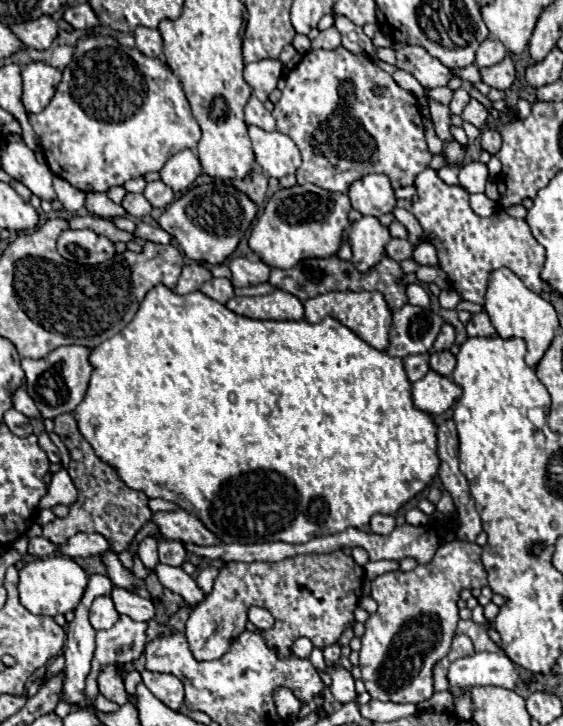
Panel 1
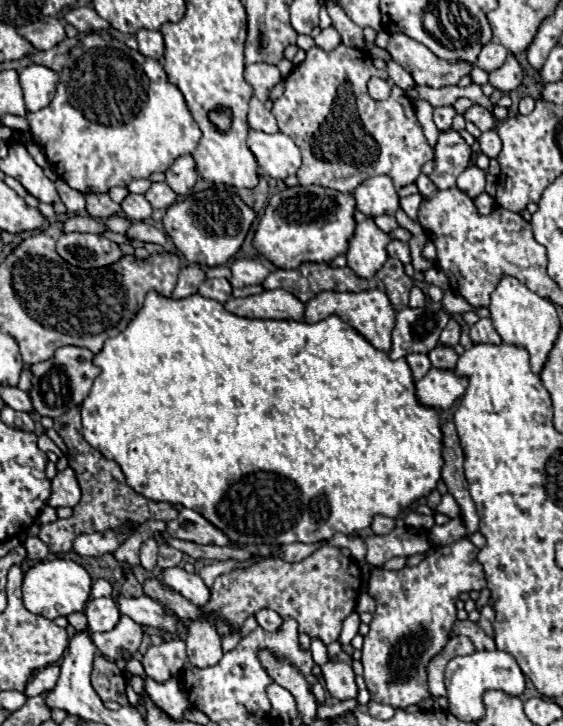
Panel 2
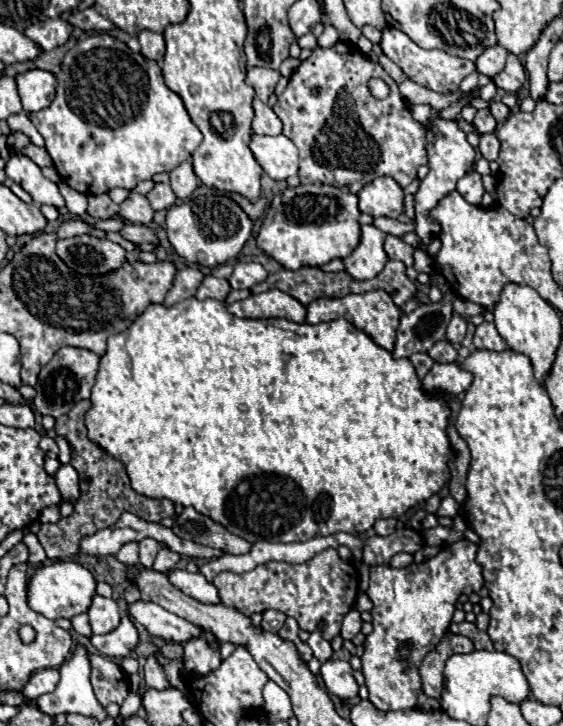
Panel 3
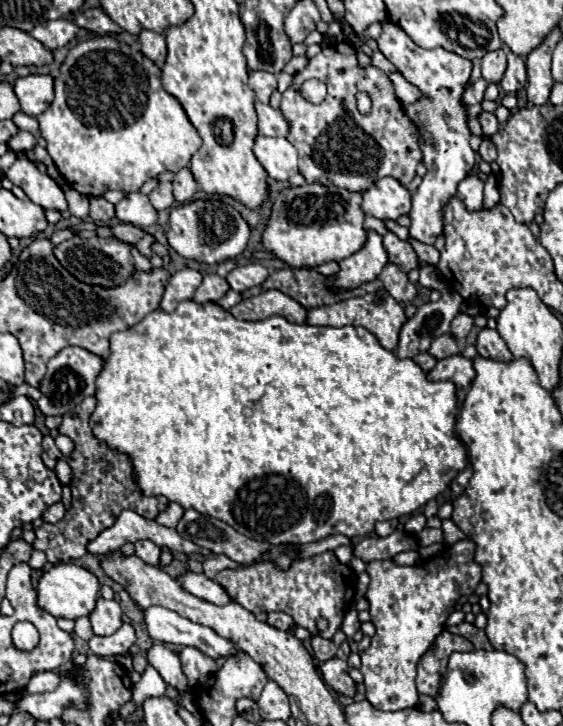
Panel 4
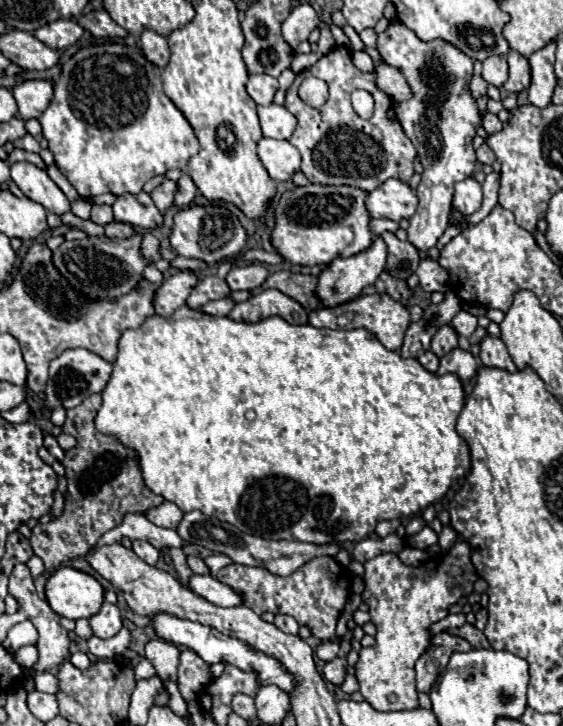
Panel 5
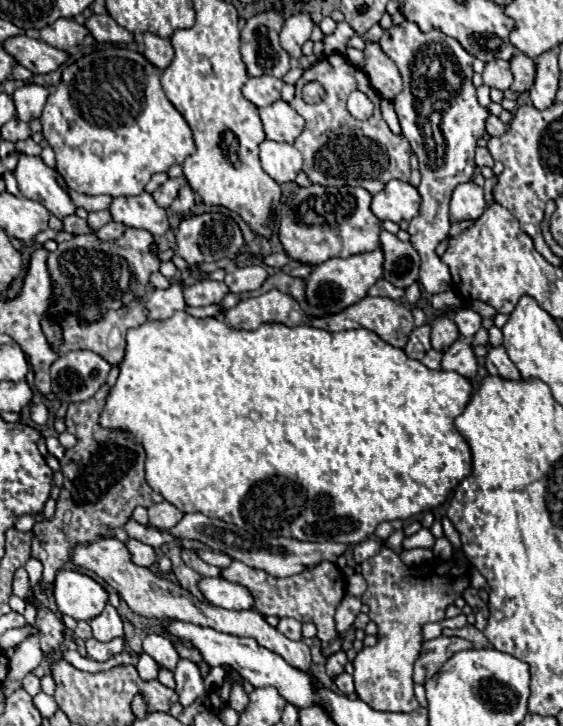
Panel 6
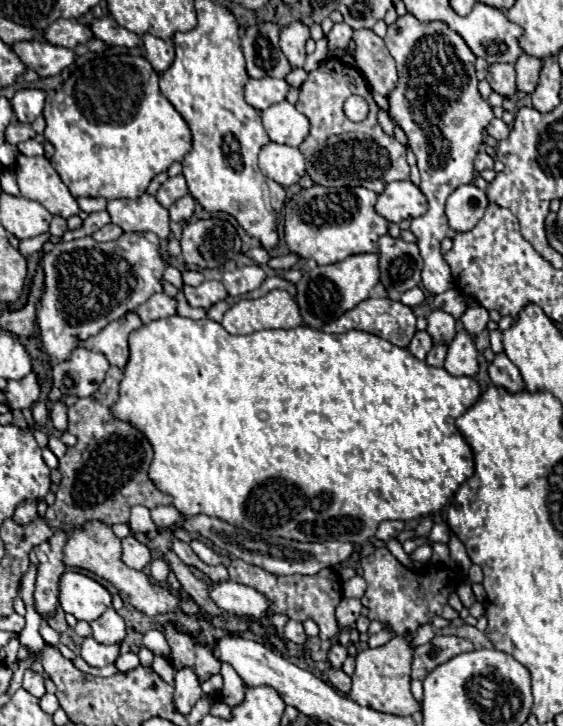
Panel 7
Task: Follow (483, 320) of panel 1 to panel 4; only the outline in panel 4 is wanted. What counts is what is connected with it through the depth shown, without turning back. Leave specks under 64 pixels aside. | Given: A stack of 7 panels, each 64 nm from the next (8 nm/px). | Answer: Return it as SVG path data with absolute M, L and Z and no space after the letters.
M484 328L478 334L478 342L476 342L478 354L490 360L500 360L500 362L512 362L512 354L506 346L506 342L500 338L500 334L496 330Z

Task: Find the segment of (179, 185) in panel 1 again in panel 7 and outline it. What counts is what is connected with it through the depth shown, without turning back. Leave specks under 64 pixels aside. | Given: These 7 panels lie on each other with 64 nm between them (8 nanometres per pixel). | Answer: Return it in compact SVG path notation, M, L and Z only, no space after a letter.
M190 194L180 198L178 202L174 202L168 208L170 210L170 220L178 222L178 224L186 224L192 218L192 214L194 214L194 206L196 206L196 202L194 202L194 198Z

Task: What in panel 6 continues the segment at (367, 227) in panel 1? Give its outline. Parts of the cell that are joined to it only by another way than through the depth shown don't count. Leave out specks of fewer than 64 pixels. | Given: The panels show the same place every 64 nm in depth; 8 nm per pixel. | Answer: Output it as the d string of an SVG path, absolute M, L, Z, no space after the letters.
M372 250L364 254L354 254L350 258L332 258L324 264L318 264L312 268L312 274L304 278L306 294L304 294L304 308L306 316L310 320L320 316L332 316L336 312L342 312L344 308L360 302L368 290L380 280L382 276L382 250Z

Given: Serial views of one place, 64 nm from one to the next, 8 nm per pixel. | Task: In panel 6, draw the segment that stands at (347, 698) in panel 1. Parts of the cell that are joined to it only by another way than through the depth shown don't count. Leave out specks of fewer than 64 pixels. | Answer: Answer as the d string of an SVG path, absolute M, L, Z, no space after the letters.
M340 650L340 652L334 652L332 656L328 656L328 662L326 662L326 672L330 678L338 676L340 672L344 672L344 664L346 664L346 654Z

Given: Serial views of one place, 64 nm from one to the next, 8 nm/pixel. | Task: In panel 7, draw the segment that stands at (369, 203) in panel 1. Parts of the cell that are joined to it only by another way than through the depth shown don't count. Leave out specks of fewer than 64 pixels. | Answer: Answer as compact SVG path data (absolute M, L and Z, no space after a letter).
M410 180L390 182L376 202L376 212L384 216L388 222L396 224L400 220L414 220L416 216L422 216L426 210L428 210L426 196Z

